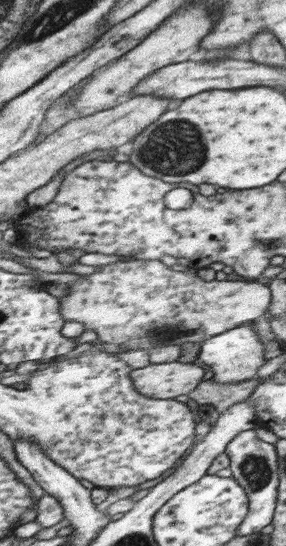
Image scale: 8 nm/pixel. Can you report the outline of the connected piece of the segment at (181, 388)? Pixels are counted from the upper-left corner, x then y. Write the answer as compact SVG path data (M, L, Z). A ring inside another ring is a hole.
M176 360L164 364L150 363L146 368L132 369L130 377L140 394L164 400L188 395L205 380L206 373L205 366Z

